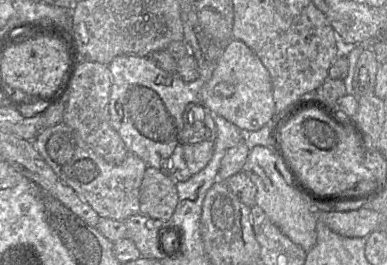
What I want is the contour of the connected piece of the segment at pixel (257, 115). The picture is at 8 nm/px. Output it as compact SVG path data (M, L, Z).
M231 39L224 44L210 80L194 88L211 113L222 116L243 132L259 130L272 121L275 114L270 74L257 55L240 40Z

